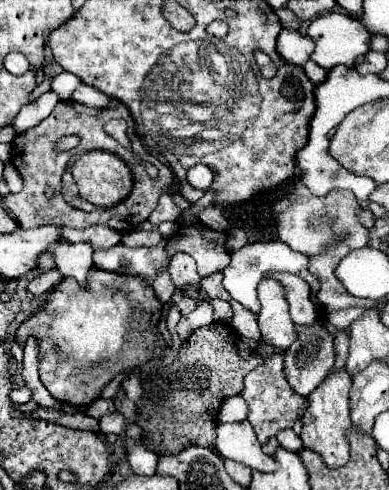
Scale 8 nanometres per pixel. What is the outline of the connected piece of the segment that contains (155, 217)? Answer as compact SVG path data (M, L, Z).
M164 193L158 201L158 207L152 211L152 215L148 217L148 221L152 225L160 225L162 221L176 221L180 217L180 209L178 205L174 203L172 195L170 193Z

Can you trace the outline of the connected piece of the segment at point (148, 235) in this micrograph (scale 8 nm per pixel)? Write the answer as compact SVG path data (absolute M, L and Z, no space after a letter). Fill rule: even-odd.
M132 231L122 239L122 245L126 247L154 247L158 245L162 235L158 231Z

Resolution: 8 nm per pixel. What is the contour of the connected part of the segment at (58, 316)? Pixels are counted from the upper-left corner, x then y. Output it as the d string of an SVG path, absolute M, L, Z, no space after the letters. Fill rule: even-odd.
M90 269L86 285L80 285L76 279L64 279L56 291L50 293L46 307L18 327L16 337L24 343L26 337L42 339L40 333L44 333L46 341L40 341L40 379L44 387L58 401L90 405L116 373L142 365L152 357L152 345L158 339L156 325L160 309L162 303L154 295L154 289L142 279ZM30 321L50 321L50 325L40 323L30 329ZM46 355L48 363L44 359Z

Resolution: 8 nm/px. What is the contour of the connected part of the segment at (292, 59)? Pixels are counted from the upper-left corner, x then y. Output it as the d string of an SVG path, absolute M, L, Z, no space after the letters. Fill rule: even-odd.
M282 29L278 35L278 41L276 41L276 49L278 49L278 55L282 59L286 59L288 65L302 67L314 51L314 41L298 31Z

